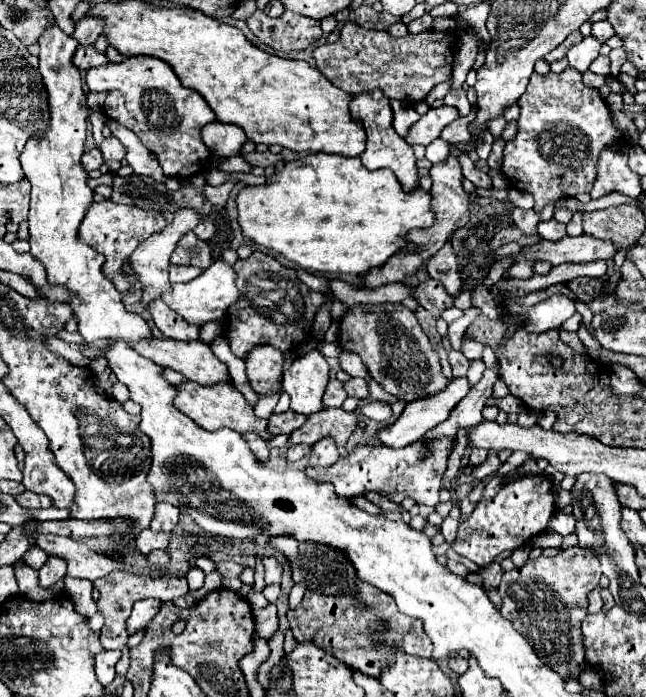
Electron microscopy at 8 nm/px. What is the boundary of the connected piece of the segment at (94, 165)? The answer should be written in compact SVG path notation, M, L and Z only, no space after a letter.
M95 147L95 149L91 149L91 151L87 151L87 153L83 155L81 163L85 165L85 169L87 169L87 171L99 169L99 167L103 165L103 155L101 155L101 151Z

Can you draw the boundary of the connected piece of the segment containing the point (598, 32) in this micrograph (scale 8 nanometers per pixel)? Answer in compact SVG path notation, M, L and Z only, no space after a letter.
M597 21L593 23L593 37L597 37L601 43L605 43L609 37L613 37L613 25L609 25L609 21Z

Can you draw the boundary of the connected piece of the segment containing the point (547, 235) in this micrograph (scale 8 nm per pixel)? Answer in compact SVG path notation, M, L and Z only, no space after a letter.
M549 219L549 221L539 223L537 225L537 231L539 231L541 239L549 239L549 241L561 241L561 237L567 235L565 223L559 223L555 219Z

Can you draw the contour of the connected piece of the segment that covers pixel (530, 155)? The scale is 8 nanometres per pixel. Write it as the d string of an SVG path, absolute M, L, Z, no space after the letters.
M571 67L563 73L533 73L519 107L517 137L505 143L501 167L511 185L533 195L537 213L557 199L589 193L599 151L621 139L599 91L583 85L581 73Z

